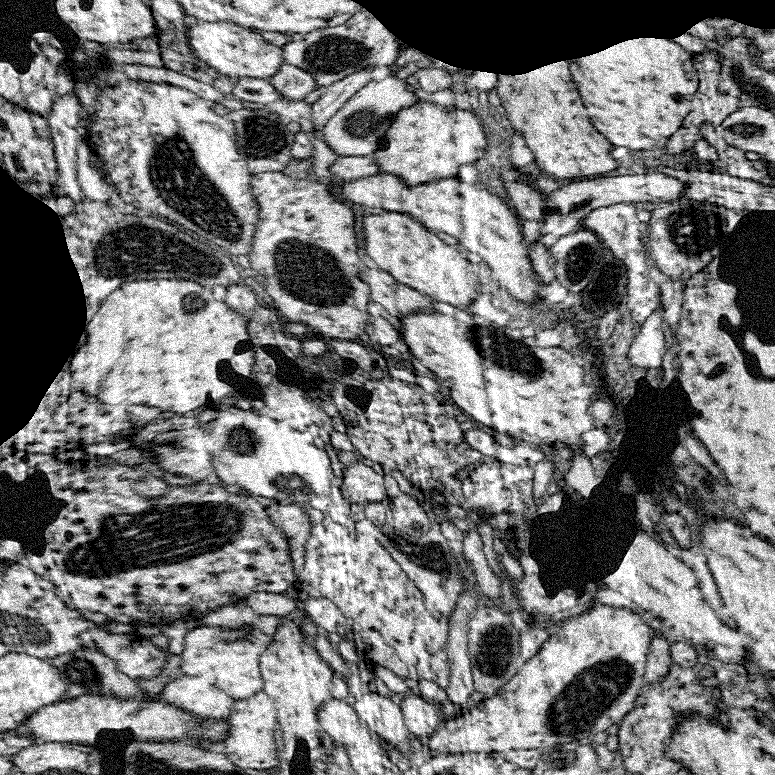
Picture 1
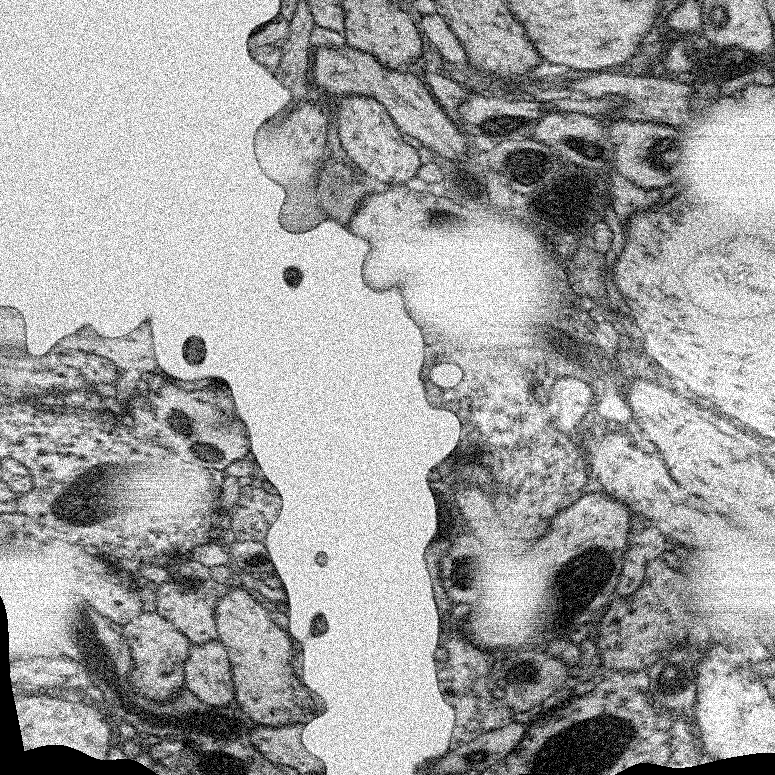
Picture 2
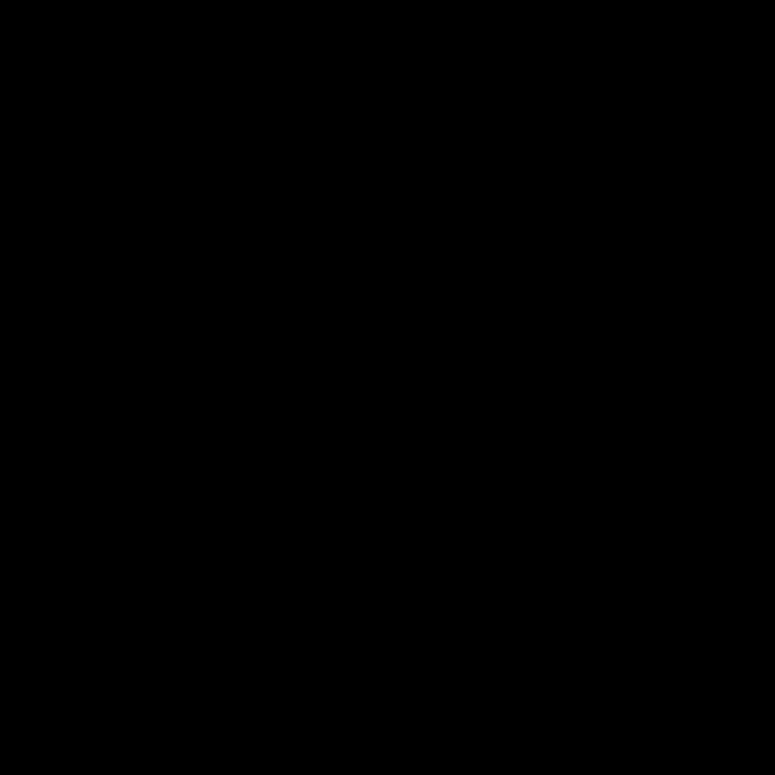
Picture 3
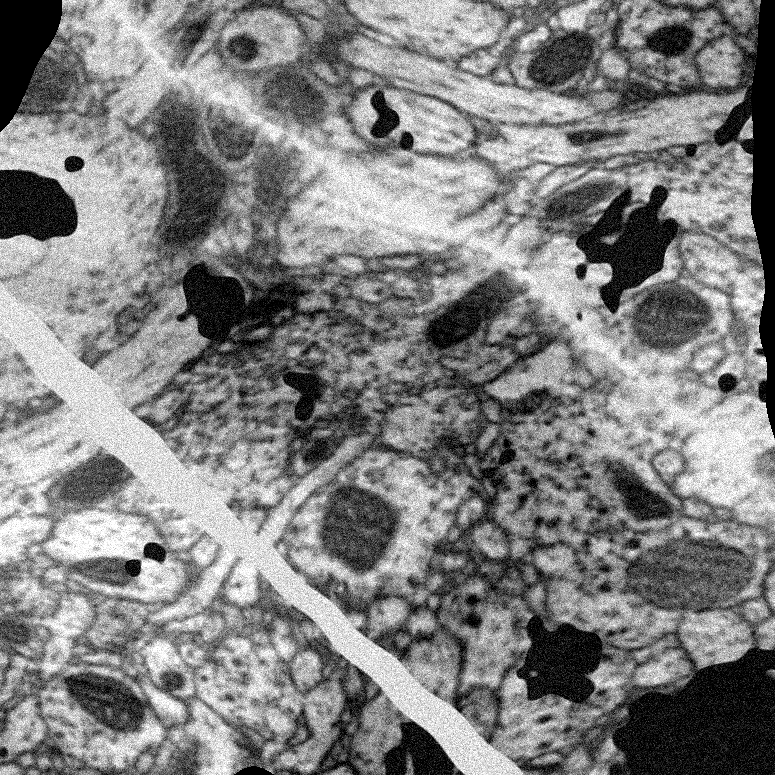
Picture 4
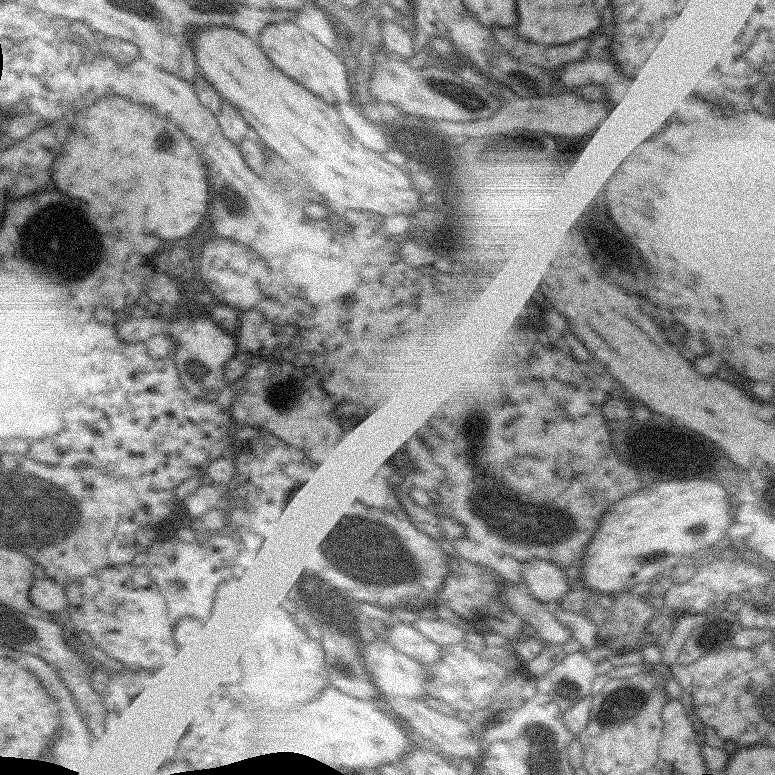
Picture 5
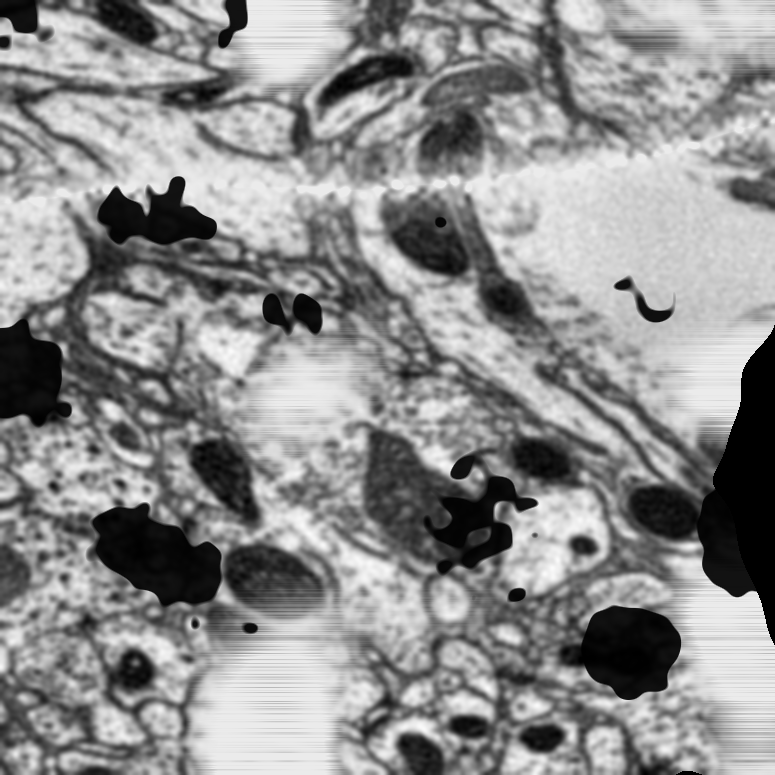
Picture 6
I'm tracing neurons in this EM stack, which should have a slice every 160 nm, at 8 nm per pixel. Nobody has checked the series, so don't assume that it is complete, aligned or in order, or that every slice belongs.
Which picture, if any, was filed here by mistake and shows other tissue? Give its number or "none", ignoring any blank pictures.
none

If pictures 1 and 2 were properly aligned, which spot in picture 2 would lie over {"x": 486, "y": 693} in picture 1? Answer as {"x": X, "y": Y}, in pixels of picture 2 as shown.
{"x": 451, "y": 604}

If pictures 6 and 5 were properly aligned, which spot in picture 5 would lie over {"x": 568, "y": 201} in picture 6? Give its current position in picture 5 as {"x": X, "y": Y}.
{"x": 675, "y": 183}

